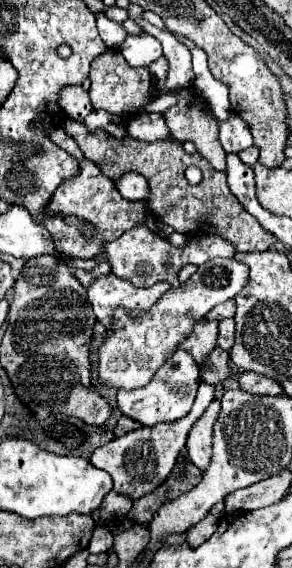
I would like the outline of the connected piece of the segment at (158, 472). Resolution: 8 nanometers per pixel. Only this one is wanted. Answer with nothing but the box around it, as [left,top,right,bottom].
[90,383,214,499]

